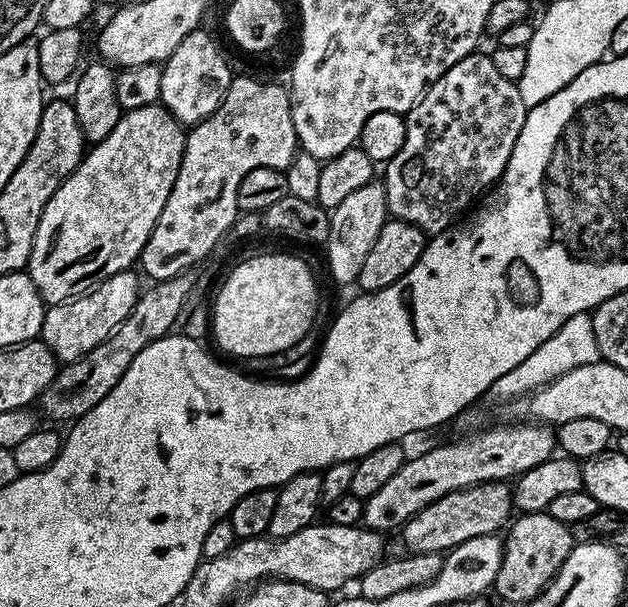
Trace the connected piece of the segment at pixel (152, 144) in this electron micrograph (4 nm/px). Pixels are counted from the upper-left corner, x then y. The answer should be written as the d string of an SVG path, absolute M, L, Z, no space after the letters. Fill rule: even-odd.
M158 102L156 104L148 104L142 108L128 109L128 111L122 115L121 121L115 126L115 130L111 130L111 134L107 134L107 138L96 141L96 143L84 153L80 166L78 166L71 175L66 176L65 179L62 180L60 186L55 190L55 194L51 194L51 198L39 218L39 226L35 230L35 238L31 246L27 271L29 277L35 282L41 299L45 301L46 305L62 304L65 300L72 300L73 297L88 292L94 282L106 280L107 277L113 276L117 272L132 269L134 265L138 263L141 251L145 249L147 238L151 234L151 230L157 224L163 206L167 202L167 198L173 189L173 183L175 182L177 171L181 165L181 155L185 149L185 137L186 133L183 131L182 125L178 124L176 118Z

